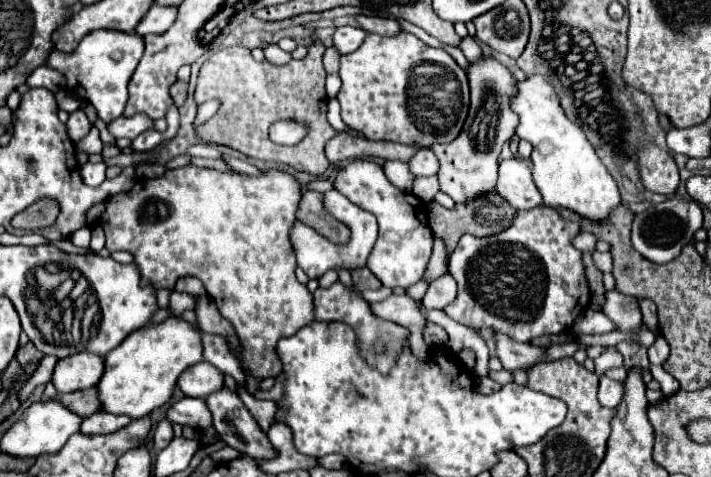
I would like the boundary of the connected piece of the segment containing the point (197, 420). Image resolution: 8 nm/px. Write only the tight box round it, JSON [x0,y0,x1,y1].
[167,397,213,431]

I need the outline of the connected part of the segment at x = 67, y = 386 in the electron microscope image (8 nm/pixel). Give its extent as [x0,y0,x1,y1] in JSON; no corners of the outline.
[51,353,103,393]

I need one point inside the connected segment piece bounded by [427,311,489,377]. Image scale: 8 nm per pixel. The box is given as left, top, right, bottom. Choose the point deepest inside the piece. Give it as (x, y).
(460, 336)

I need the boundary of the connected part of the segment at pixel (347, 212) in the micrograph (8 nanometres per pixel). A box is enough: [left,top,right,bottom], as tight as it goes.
[291,191,377,277]

